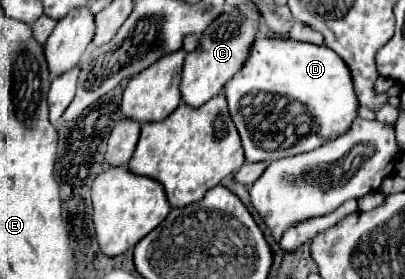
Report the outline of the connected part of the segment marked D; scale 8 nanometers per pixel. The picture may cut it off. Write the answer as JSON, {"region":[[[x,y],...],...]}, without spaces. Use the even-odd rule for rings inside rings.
{"region":[[[259,37],[253,45],[253,53],[251,53],[249,61],[245,63],[245,69],[241,69],[241,73],[237,73],[237,77],[233,77],[233,81],[229,81],[229,85],[225,85],[225,95],[227,95],[229,113],[239,131],[241,141],[243,141],[245,157],[249,163],[257,163],[257,161],[269,163],[269,161],[275,161],[281,157],[313,151],[313,149],[325,145],[327,141],[335,141],[359,117],[359,99],[353,89],[353,77],[349,75],[345,61],[325,45],[301,43],[295,39]],[[245,93],[281,93],[283,97],[301,101],[309,109],[309,113],[313,113],[309,131],[313,129],[313,123],[317,121],[317,133],[309,133],[309,137],[305,137],[305,141],[299,141],[299,137],[303,137],[307,133],[297,133],[295,129],[291,131],[291,125],[289,125],[289,127],[285,127],[285,133],[277,131],[277,139],[281,139],[281,141],[275,141],[275,129],[271,129],[271,131],[263,129],[267,133],[255,133],[255,129],[249,127],[253,133],[251,135],[247,129],[247,123],[240,113],[239,101],[241,101],[241,97],[245,97]]]}

